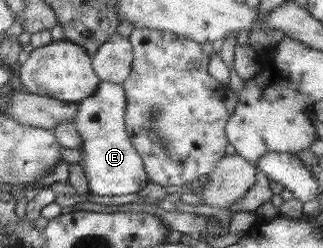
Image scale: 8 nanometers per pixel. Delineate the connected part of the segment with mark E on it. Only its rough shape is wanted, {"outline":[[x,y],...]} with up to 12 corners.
{"outline":[[102,81],[75,126],[89,192],[141,195],[145,162],[123,84]]}

